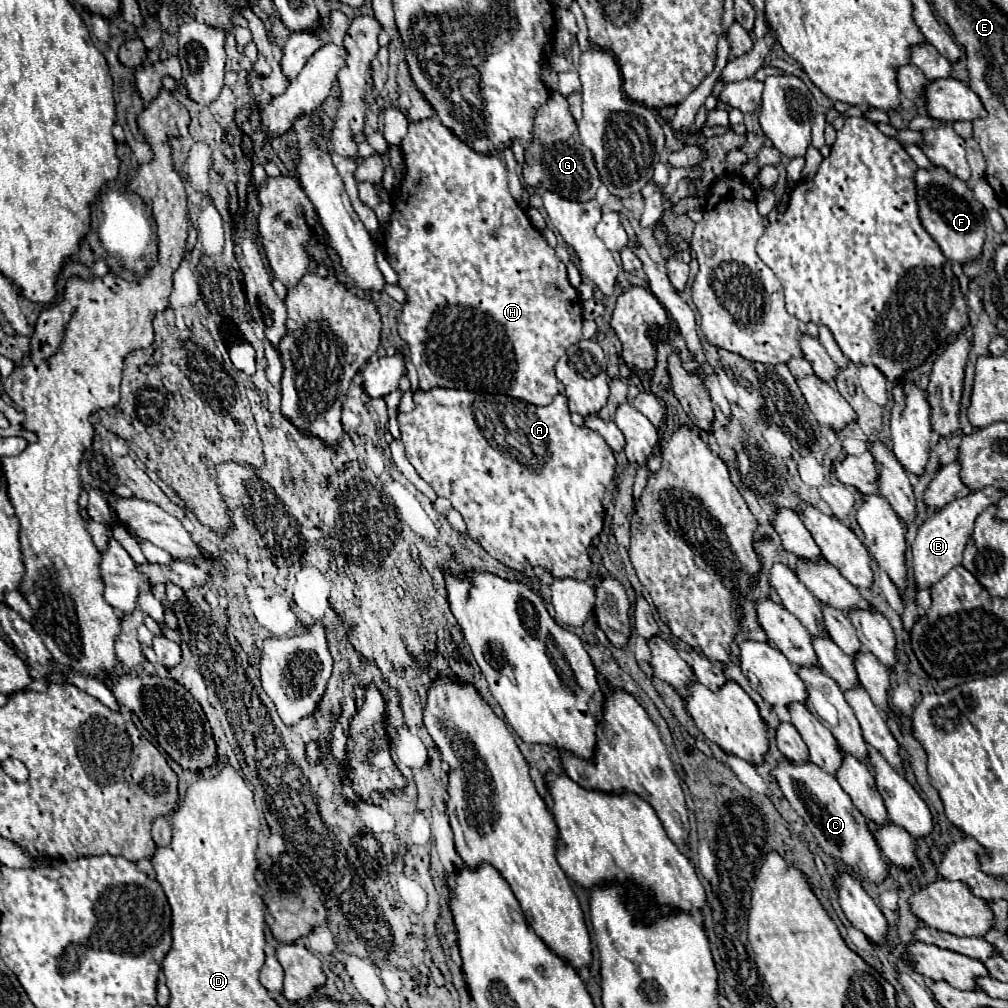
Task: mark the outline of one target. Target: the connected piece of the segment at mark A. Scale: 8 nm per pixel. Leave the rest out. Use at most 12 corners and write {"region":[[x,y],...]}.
{"region":[[432,388],[410,464],[514,570],[584,580],[612,448],[548,406]]}

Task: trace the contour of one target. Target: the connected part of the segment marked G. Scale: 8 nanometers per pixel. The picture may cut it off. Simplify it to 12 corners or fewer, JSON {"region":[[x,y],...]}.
{"region":[[566,96],[536,110],[524,180],[578,202],[600,174]]}

